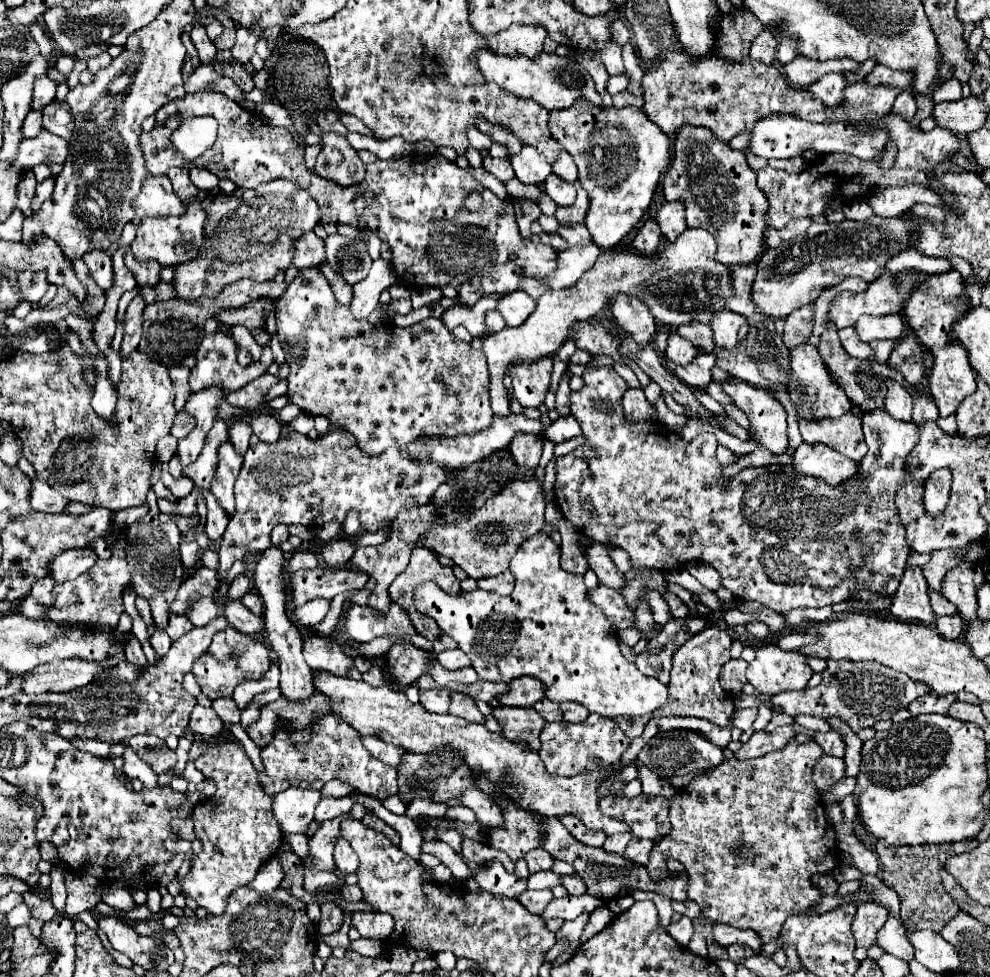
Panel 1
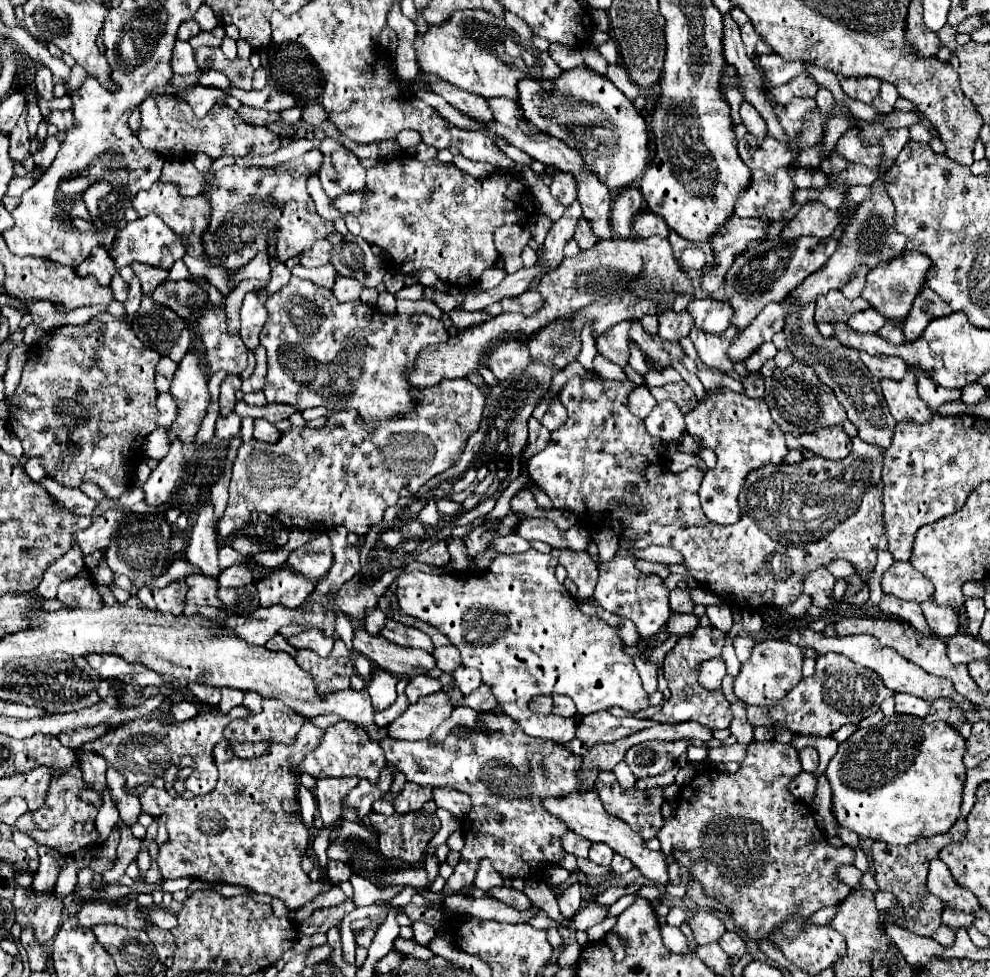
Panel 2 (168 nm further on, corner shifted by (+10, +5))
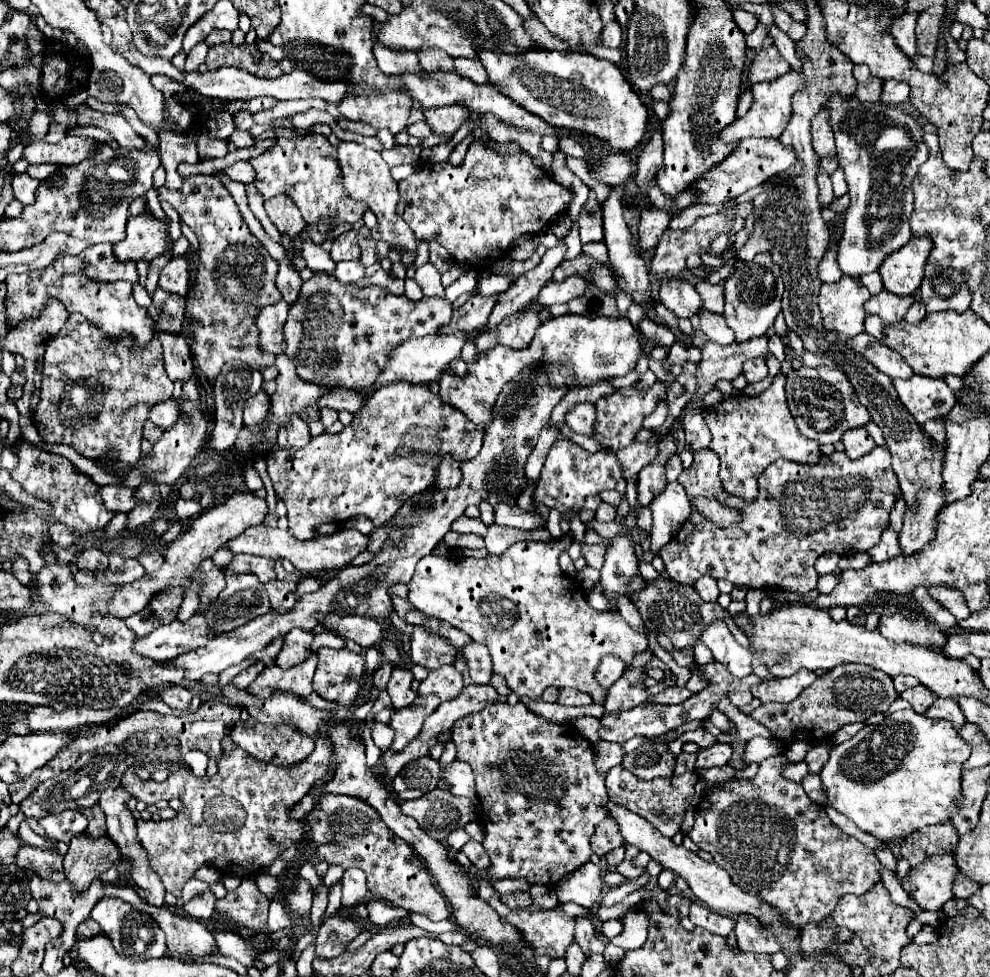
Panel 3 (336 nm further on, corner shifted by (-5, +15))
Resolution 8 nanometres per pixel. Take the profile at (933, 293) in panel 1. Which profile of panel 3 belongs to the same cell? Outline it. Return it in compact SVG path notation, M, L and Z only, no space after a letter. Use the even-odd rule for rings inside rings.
M913 237L907 247L899 249L899 253L893 253L893 257L887 257L885 265L879 267L885 291L899 297L915 295L923 281L923 269L929 253L929 237Z

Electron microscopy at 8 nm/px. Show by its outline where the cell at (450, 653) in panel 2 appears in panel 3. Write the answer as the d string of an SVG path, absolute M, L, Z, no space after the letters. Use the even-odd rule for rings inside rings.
M471 641L457 655L467 661L469 675L471 675L473 683L489 683L489 677L491 677L491 657L489 657L485 645L479 645L479 643Z

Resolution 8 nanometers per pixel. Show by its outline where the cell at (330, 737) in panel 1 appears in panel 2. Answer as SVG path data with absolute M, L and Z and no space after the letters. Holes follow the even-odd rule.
M344 721L328 727L324 731L324 737L320 741L320 745L310 753L306 755L306 759L302 761L302 765L298 767L298 771L302 773L308 773L316 779L322 779L322 777L352 777L352 775L358 775L360 779L368 779L368 781L376 781L382 767L384 767L386 759L384 759L384 751L380 747L378 741L374 739L368 739L368 735L364 735L364 731L360 731L360 727L352 727Z

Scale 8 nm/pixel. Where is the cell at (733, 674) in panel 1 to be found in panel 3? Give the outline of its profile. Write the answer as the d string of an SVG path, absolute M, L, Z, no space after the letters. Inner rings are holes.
M697 643L697 645L695 645L695 661L697 661L699 665L707 665L707 663L713 663L715 657L713 657L713 653L711 653L709 647L705 647L703 643Z

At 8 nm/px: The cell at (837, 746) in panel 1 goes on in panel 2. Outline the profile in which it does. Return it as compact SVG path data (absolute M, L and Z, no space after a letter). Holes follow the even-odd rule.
M804 747L800 751L800 763L802 763L804 771L812 773L818 767L818 751L814 747Z

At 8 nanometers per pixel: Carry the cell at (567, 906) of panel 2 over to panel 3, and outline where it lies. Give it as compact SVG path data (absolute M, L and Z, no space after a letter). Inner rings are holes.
M587 915L575 917L575 941L583 947L585 955L591 953L589 951L589 939L593 937L593 933L595 933L595 927L593 927L591 917L587 917Z

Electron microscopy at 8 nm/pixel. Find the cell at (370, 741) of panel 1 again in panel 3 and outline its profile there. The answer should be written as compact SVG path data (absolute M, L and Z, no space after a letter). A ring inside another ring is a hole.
M489 703L485 709L453 725L457 761L471 765L479 797L479 821L485 829L483 847L491 859L485 879L495 883L505 877L523 877L531 885L557 885L559 879L591 857L591 831L607 817L603 803L609 799L605 777L595 765L593 745L571 723L557 725L533 713L525 703Z

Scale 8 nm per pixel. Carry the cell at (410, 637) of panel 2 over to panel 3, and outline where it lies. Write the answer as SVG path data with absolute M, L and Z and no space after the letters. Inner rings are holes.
M413 625L411 635L411 659L417 665L427 667L429 671L439 669L441 665L451 665L455 661L457 649L445 637L429 633L423 625Z

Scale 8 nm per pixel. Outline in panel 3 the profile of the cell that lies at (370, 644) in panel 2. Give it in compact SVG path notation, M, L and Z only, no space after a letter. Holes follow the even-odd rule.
M331 615L331 617L319 617L319 623L329 629L335 629L345 639L359 643L363 649L369 649L383 641L383 627L377 621L373 621L371 617Z

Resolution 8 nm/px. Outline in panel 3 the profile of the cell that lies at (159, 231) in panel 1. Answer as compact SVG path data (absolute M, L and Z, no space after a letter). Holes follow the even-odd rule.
M143 213L137 217L129 217L127 221L127 237L113 245L113 253L119 259L131 259L131 261L151 261L159 255L163 255L171 245L169 235L169 223Z

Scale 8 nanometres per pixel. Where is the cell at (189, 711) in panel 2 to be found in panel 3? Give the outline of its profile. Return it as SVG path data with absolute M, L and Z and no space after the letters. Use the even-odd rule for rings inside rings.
M165 687L161 691L161 701L167 703L171 709L187 709L191 705L191 699L193 699L193 693L185 687Z

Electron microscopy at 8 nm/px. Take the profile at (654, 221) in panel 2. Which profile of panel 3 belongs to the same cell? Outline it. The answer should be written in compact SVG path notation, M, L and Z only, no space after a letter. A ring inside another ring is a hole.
M647 209L641 213L641 221L639 221L639 237L637 237L637 245L645 251L655 249L659 237L667 231L671 217L663 211L663 209Z

